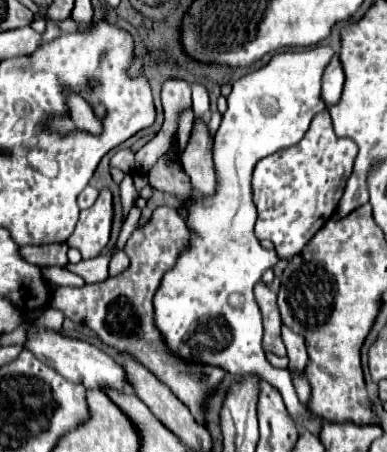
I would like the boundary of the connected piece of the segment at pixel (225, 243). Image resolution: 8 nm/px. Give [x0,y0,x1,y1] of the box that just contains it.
[153,46,333,434]

